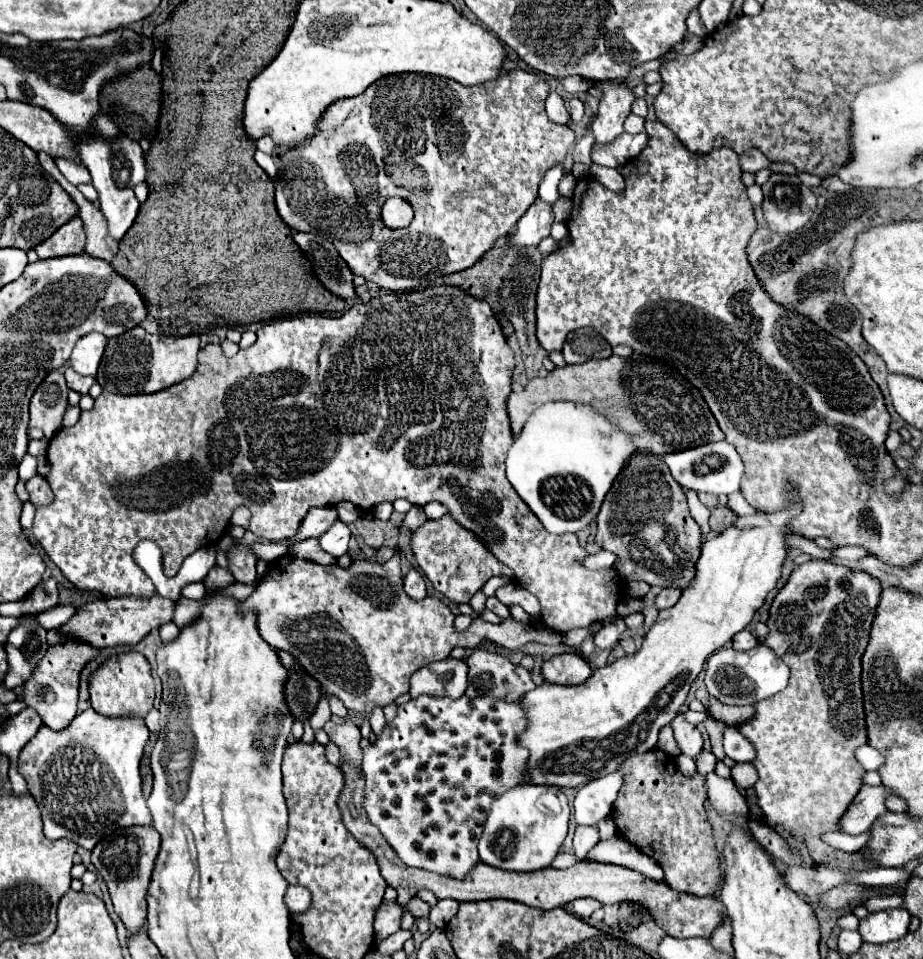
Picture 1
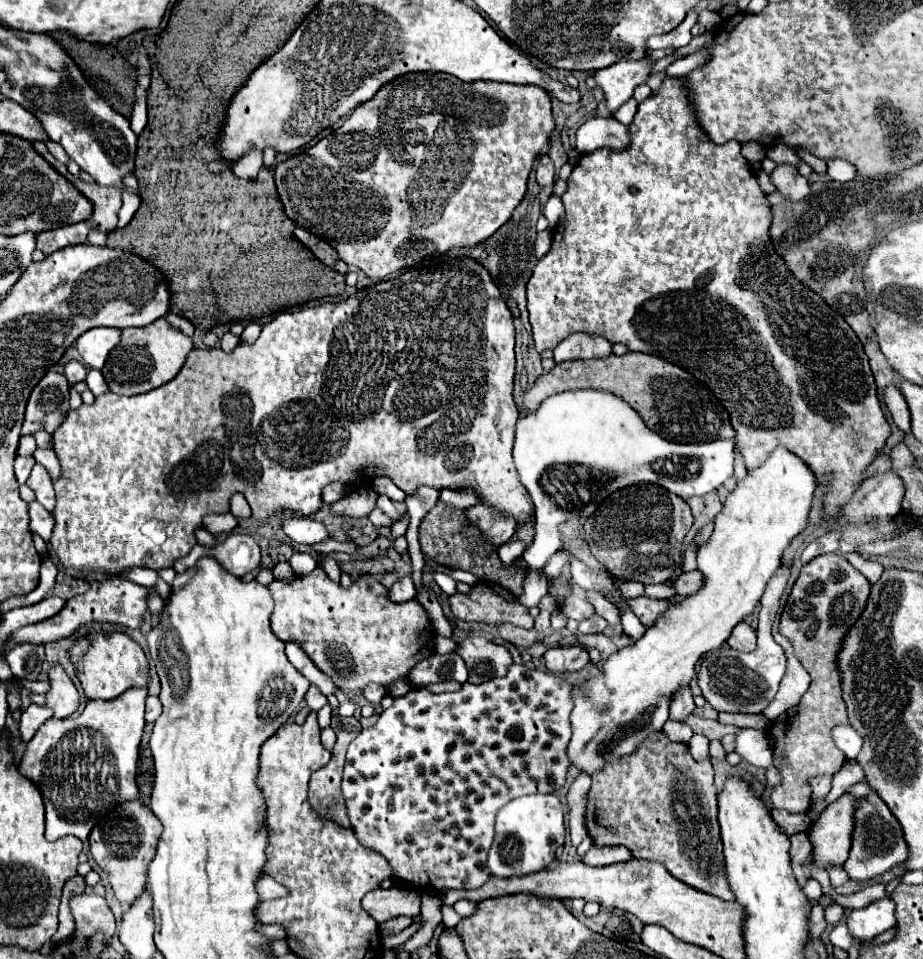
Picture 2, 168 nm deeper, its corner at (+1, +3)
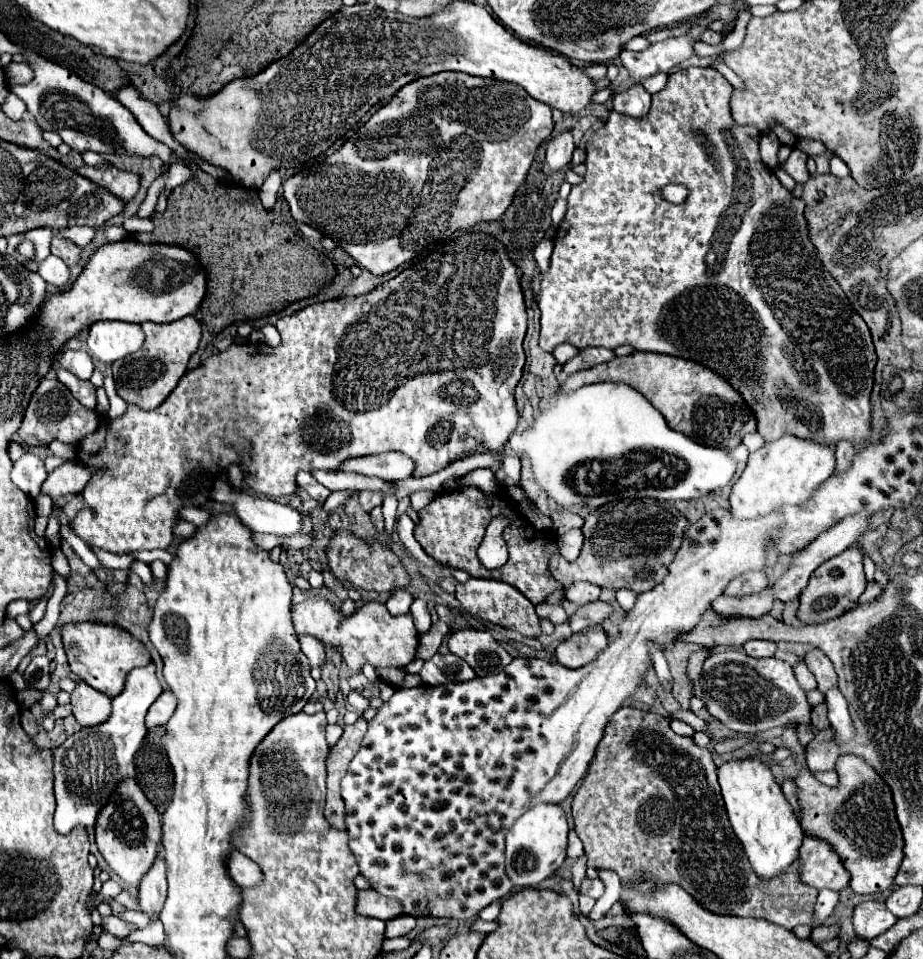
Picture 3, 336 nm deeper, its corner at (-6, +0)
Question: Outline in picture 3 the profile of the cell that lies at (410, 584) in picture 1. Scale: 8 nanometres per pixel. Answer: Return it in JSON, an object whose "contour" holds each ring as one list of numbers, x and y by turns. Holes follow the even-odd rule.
{"contour":[[394,589,392,591,392,595,390,595,390,599,386,601,386,609,390,611,390,615,404,615,404,613,408,613,408,609,410,609,410,603,412,603,414,599,412,599,412,595,406,591,406,589]]}

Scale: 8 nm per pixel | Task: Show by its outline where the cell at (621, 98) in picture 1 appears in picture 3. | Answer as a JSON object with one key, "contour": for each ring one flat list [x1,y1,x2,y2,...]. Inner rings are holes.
{"contour":[[690,35,680,37,668,37,660,43,648,45,644,51,623,50,620,53,622,67,630,71,630,77,634,83,640,83,642,77,660,73,660,71,672,71,678,63,690,59,694,51,694,39]]}

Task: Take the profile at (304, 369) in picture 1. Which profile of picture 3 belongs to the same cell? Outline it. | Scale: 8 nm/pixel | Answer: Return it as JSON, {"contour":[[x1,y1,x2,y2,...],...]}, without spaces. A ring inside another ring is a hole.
{"contour":[[466,231,450,241,446,241,442,247,434,249,428,257,416,261,414,265,406,267,400,275,390,279,388,283,382,283,372,293,356,297,352,303,340,303,340,301,324,301,314,303,290,317,280,317,276,323,276,329,282,333,282,343,278,347,266,347,266,345,236,345,232,343,224,353,208,357,198,369,186,373,178,387,170,393,170,397,154,411,142,411,140,407,128,405,128,411,120,419,104,419,100,427,86,435,82,443,78,445,78,463,84,467,106,467,106,471,94,475,86,489,84,489,84,501,86,507,78,511,78,515,72,521,74,531,86,541,100,549,124,555,138,549,166,549,172,539,172,527,178,521,178,509,180,507,200,507,210,501,210,489,212,481,218,473,226,471,232,463,238,463,244,471,246,485,262,497,278,499,284,495,296,493,296,473,300,469,312,471,312,469,326,469,326,471,338,471,340,463,350,457,366,457,366,455,378,455,386,451,400,451,416,461,414,477,426,477,440,469,444,469,450,461,454,461,460,453,474,449,478,443,488,445,488,451,500,449,506,445,508,437,514,433,518,423,518,409,514,403,514,387,518,385,522,377,524,367,524,349,522,341,526,335,526,305,524,305,524,293,520,287,520,275,514,261,508,257,506,247,492,235,478,233,478,231]]}

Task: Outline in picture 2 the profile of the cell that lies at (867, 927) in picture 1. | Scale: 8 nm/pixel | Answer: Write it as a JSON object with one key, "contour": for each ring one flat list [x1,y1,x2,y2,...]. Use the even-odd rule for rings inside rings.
{"contour":[[891,898,877,900,861,910,851,910,847,914,847,926,853,938,857,940,873,940,885,930,897,926,895,918,895,902]]}

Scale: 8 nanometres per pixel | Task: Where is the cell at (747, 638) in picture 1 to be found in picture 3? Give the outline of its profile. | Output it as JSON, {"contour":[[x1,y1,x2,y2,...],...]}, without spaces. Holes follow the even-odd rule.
{"contour":[[746,641,744,651,750,657,772,657,776,653,776,643,774,641]]}

